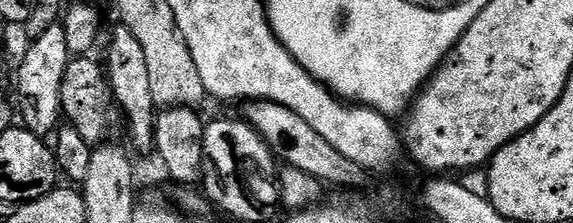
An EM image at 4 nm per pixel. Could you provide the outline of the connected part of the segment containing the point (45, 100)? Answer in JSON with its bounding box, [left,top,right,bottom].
[16,22,70,137]

